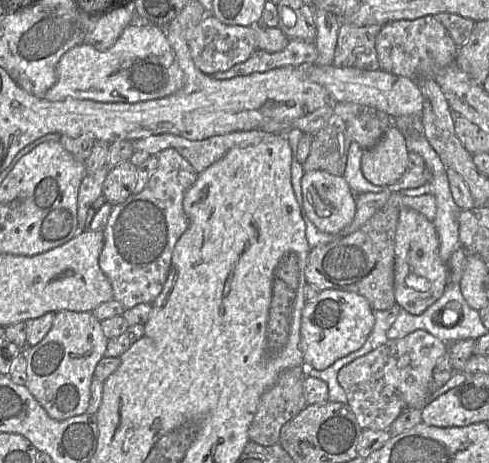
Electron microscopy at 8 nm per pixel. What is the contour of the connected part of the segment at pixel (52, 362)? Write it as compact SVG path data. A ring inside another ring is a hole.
M62 310L56 313L52 328L47 335L38 344L23 349L23 356L27 361L26 386L51 418L65 420L86 413L94 371L98 362L106 356L108 341L101 321L93 313Z

